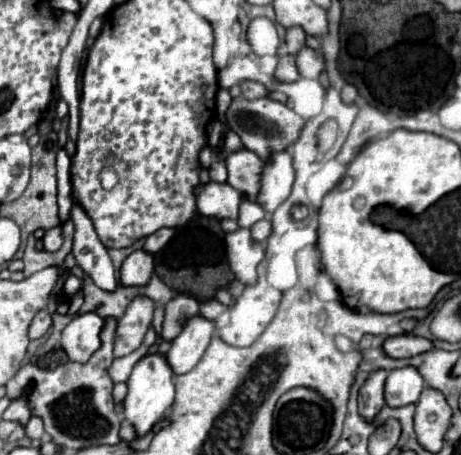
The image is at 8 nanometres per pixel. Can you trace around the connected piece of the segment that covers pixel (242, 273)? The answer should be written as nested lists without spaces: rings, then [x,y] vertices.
[[[237,228],[235,232],[227,232],[225,244],[227,244],[227,260],[231,264],[235,278],[245,286],[255,284],[257,264],[265,256],[263,244],[255,244],[255,240],[251,240],[249,228]]]

